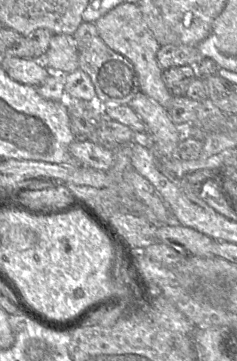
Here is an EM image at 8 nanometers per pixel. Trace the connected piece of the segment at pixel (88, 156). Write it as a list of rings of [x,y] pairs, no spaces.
[[[76,139],[68,147],[70,154],[83,166],[108,171],[114,161],[115,152],[87,139]]]

